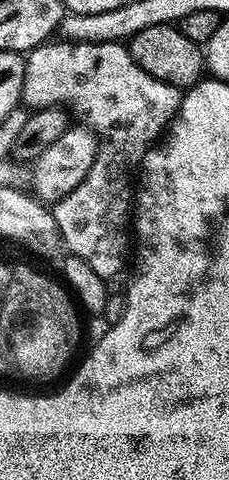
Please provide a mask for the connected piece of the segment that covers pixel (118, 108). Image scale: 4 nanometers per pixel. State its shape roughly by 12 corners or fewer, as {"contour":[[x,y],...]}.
{"contour":[[119,41],[27,54],[23,104],[77,109],[103,145],[56,231],[126,269],[134,174],[180,110]]}

